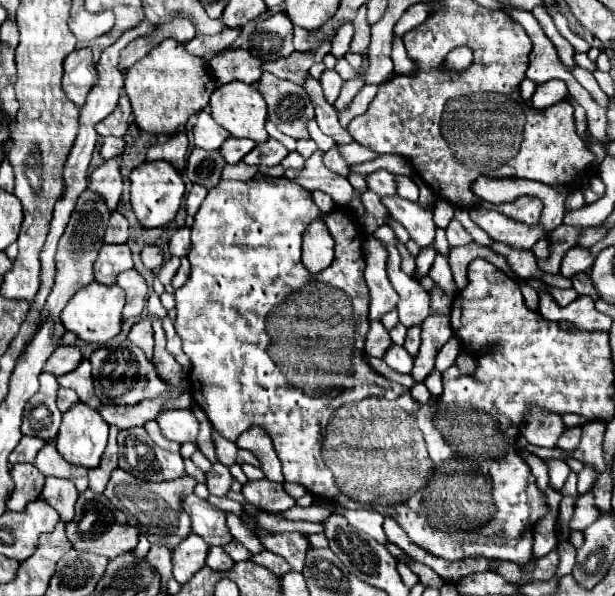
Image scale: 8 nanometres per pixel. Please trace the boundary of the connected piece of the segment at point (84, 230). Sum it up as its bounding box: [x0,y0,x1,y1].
[42,189,110,337]

